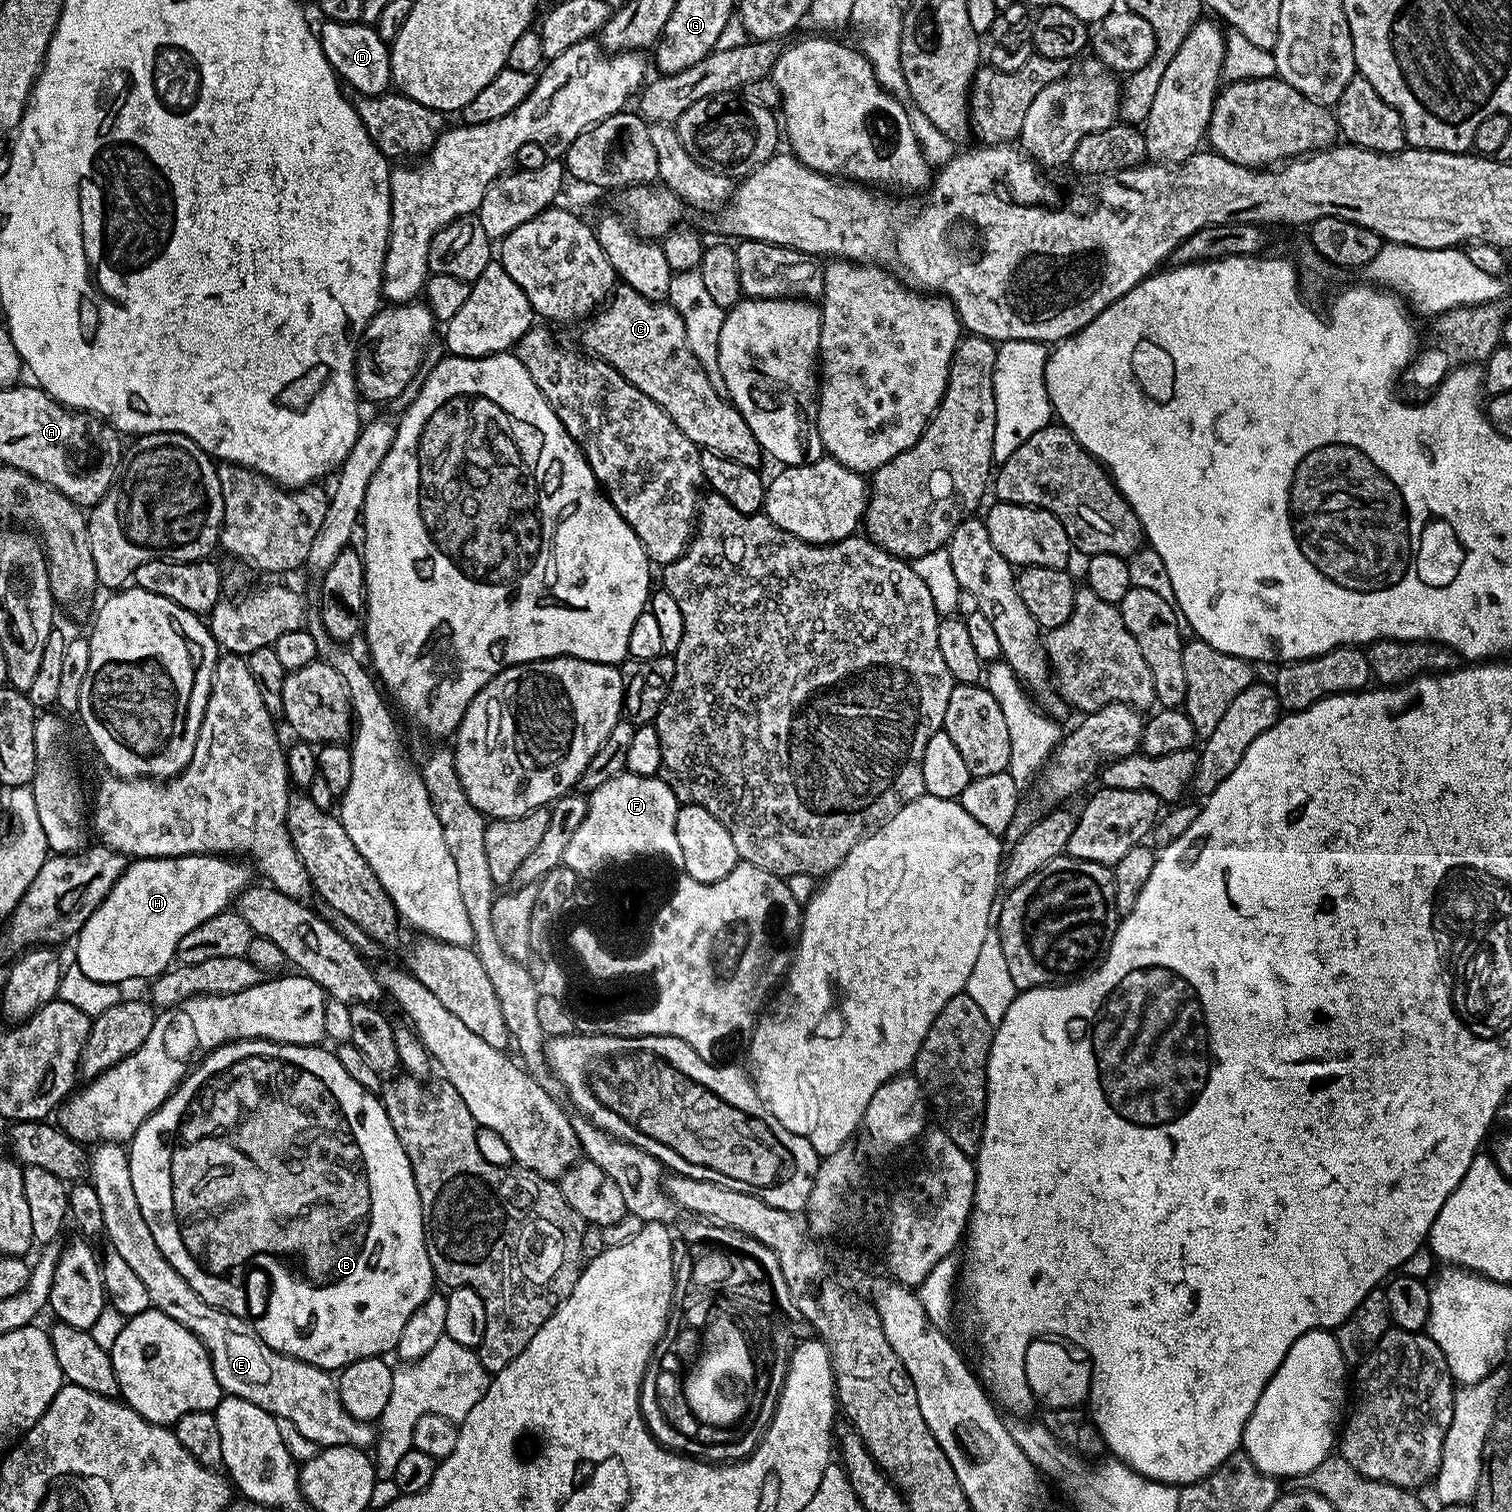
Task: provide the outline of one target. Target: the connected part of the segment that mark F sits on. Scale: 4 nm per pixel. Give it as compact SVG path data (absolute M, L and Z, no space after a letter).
M625 770L610 778L610 782L602 782L602 786L588 796L586 818L582 818L582 826L574 830L563 863L578 873L608 857L624 856L628 852L667 852L672 859L680 861L682 850L676 833L680 806L672 787L659 775L639 776Z

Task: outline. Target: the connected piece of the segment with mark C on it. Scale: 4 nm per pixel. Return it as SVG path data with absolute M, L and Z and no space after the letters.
M621 283L584 326L579 343L591 355L614 366L614 370L638 386L642 394L658 402L658 406L670 414L678 430L682 430L697 448L716 452L742 466L761 467L762 449L750 426L746 426L746 418L742 418L735 403L714 390L702 362L694 358L694 350L690 350L690 342L686 342L686 326L671 304L642 298L638 290Z

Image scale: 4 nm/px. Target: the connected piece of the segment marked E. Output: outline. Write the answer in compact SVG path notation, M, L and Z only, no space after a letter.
M100 1142L90 1152L90 1182L94 1190L98 1190L98 1202L102 1205L103 1235L108 1236L111 1251L122 1254L122 1259L130 1265L130 1270L138 1274L142 1286L146 1286L149 1305L155 1311L174 1318L174 1322L182 1322L186 1330L190 1330L200 1340L201 1346L208 1351L208 1361L212 1363L214 1378L218 1378L218 1386L225 1394L246 1398L246 1402L254 1402L254 1406L262 1406L270 1415L280 1420L289 1420L298 1426L310 1442L320 1445L321 1449L346 1446L363 1450L370 1449L378 1440L378 1432L369 1421L355 1420L342 1406L340 1385L337 1377L327 1368L310 1366L306 1362L296 1360L293 1356L282 1354L270 1346L266 1346L258 1338L258 1334L242 1318L225 1312L222 1308L210 1306L198 1293L166 1262L162 1250L158 1250L158 1242L154 1242L154 1234L150 1234L150 1226L146 1226L146 1218L142 1218L142 1210L138 1206L138 1198L134 1194L134 1182L130 1182L130 1166L128 1153L119 1144Z

